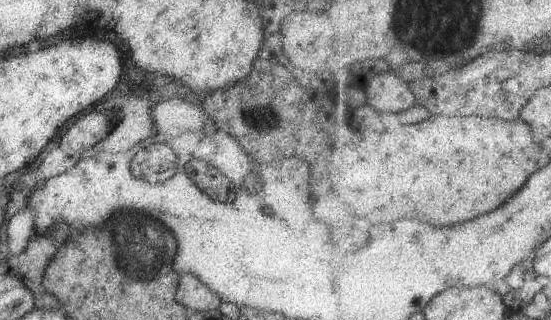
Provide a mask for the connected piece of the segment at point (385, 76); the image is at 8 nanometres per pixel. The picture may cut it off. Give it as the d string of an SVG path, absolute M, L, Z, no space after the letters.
M395 72L380 73L368 86L368 104L381 112L404 112L416 106L416 98L407 81Z

